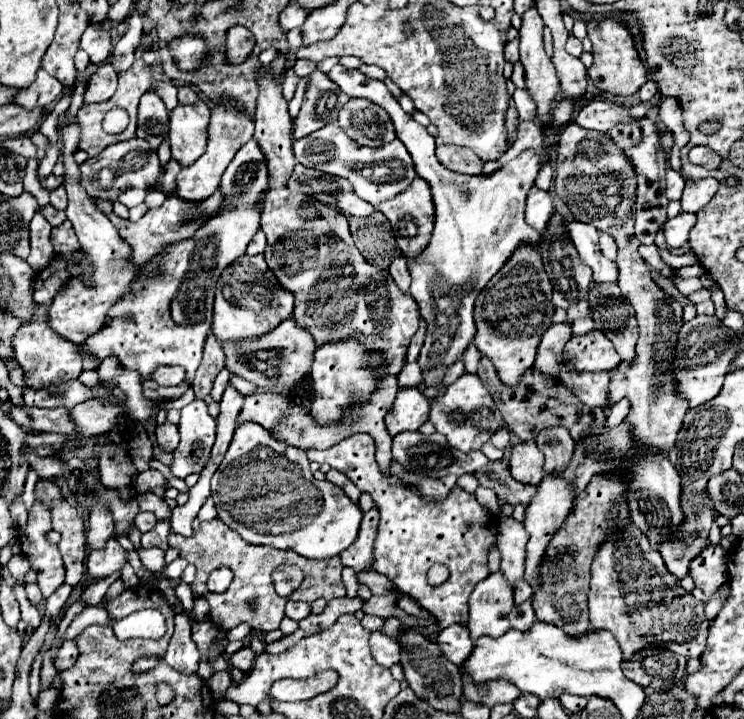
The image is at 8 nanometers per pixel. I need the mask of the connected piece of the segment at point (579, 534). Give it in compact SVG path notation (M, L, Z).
M625 474L621 482L603 480L595 476L591 484L575 498L569 518L553 534L541 562L541 588L533 594L533 610L537 620L553 622L567 634L583 636L589 630L587 616L587 590L589 590L589 568L595 558L597 548L603 544L607 532L613 526L623 526L629 522L629 508L625 504Z

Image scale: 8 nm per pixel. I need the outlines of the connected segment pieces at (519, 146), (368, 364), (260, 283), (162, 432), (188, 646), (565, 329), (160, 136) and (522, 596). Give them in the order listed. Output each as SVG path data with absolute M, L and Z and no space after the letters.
M521 122L519 124L519 134L517 134L517 142L509 148L509 154L521 154L523 150L543 150L543 136L541 136L541 128L535 122Z
M345 340L337 344L325 344L315 350L315 362L311 370L311 412L315 420L339 420L347 406L351 406L357 400L365 400L369 392L373 392L377 380L373 380L373 374L379 368L379 356L375 352L361 352L361 344L355 340Z
M245 254L229 264L217 280L211 332L219 342L239 340L245 336L261 336L261 332L269 332L269 328L275 328L281 320L289 318L291 312L293 296L277 284L277 278L269 272L263 254Z
M171 422L159 424L155 434L157 434L157 442L159 442L161 448L165 448L165 450L175 450L177 448L177 444L179 444L179 430L177 430L175 424L171 424Z
M185 612L175 616L175 632L165 652L165 662L183 674L195 674L199 670L201 654L191 638L191 622Z
M553 324L539 348L537 348L537 360L535 360L535 370L539 370L541 374L547 374L551 378L557 378L559 376L559 370L561 370L561 364L563 364L563 346L569 342L571 338L571 326L569 324Z
M155 92L145 94L139 102L137 136L147 140L149 146L157 150L159 144L167 140L167 132L169 132L169 110Z
M523 578L515 582L513 590L515 590L515 604L521 604L521 602L529 600L529 598L531 598L531 594L533 594L533 588L531 588L531 586L529 586L529 582L527 582L527 580L523 580Z

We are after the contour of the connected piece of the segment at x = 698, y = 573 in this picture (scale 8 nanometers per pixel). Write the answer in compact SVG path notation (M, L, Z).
M709 546L705 554L693 560L689 570L697 588L701 588L707 597L711 597L719 586L727 582L725 566L727 566L727 552L721 546Z

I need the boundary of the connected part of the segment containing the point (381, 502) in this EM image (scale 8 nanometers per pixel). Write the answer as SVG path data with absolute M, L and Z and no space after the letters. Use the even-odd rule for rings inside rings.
M365 434L349 436L349 440L343 440L329 450L307 450L307 458L343 472L361 492L367 492L373 498L375 508L379 510L379 532L373 544L373 570L387 576L399 592L413 596L419 606L435 616L441 628L451 624L465 626L469 594L477 582L489 576L487 554L497 540L495 520L487 526L477 522L476 497L455 486L445 500L427 502L417 488L411 488L399 478L379 470L373 438ZM433 564L445 564L451 570L451 576L441 586L431 586L427 582L427 572Z

